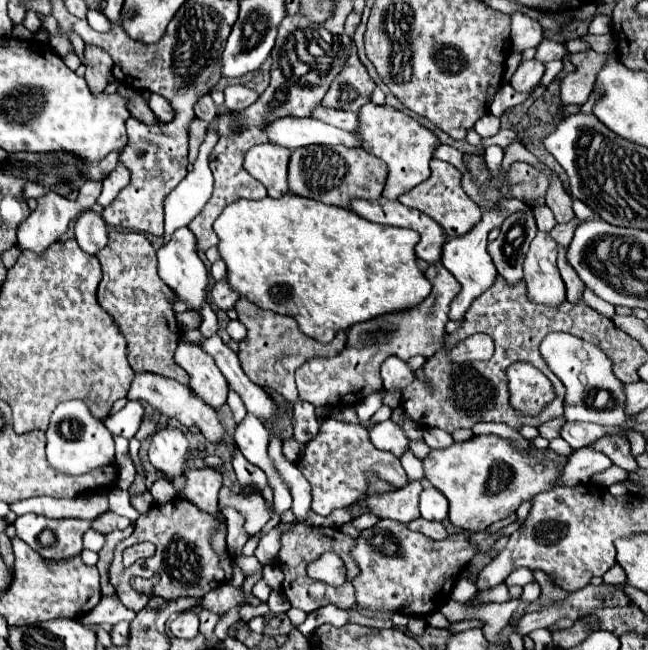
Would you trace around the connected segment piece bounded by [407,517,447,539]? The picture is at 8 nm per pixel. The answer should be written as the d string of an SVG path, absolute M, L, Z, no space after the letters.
M423 517L411 521L407 527L409 527L411 531L419 531L419 533L431 537L431 539L443 539L443 537L447 537L447 531L445 531L445 527L443 527L441 523L437 523L437 521L427 521L427 519L423 519Z

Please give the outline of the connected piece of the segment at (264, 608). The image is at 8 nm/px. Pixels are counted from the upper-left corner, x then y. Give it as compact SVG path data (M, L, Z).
M263 603L261 607L253 607L251 605L244 606L240 611L240 617L243 621L250 621L253 617L264 616L269 613L269 605Z

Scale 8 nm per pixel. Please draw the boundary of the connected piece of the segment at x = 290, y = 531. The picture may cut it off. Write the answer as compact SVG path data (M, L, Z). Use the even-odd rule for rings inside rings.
M281 523L279 527L285 531L281 535L281 551L279 551L279 559L277 559L279 567L285 573L285 581L281 585L281 591L287 595L291 605L305 611L305 613L311 613L311 611L325 607L325 605L331 605L331 603L341 609L353 609L355 607L355 589L353 589L351 581L359 575L359 567L351 559L351 549L355 547L355 541L349 535L345 535L341 529L333 529L333 527L305 527L303 523L295 523L295 525ZM325 551L335 551L345 561L349 581L343 587L327 587L325 583L317 583L307 577L305 567Z

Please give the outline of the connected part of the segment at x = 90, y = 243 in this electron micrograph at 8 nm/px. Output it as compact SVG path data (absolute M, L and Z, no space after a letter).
M89 209L87 213L79 215L79 219L75 221L75 239L87 253L95 255L107 245L109 229L101 219L101 215Z

